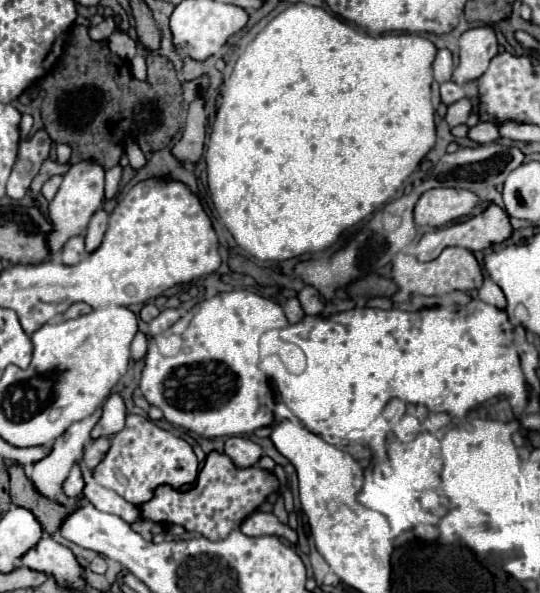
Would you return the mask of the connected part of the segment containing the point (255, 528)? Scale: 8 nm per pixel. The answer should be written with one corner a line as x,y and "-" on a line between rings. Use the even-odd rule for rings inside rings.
253,513
249,515
243,523
241,523
241,531
245,535
277,535
277,537
285,537
289,543
297,545
298,534
293,529
289,529
287,525
279,523
279,519
273,513

